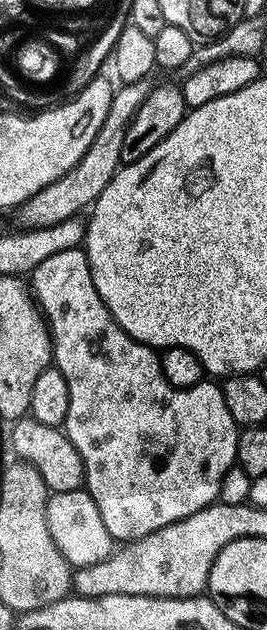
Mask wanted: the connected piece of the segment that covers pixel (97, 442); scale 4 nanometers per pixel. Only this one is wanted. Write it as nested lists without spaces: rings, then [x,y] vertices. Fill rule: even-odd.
[[[85,248],[60,251],[60,255],[51,255],[50,258],[44,259],[44,263],[40,263],[34,272],[29,274],[28,284],[35,301],[38,302],[38,308],[42,310],[42,315],[46,318],[46,324],[50,327],[50,341],[54,345],[53,368],[61,371],[64,375],[64,383],[68,383],[68,415],[64,432],[66,438],[76,447],[76,451],[80,451],[80,459],[84,463],[86,472],[84,488],[92,495],[96,507],[100,507],[100,519],[104,519],[104,527],[108,527],[108,535],[111,539],[118,543],[139,541],[144,539],[144,535],[152,535],[160,527],[168,527],[168,523],[176,523],[204,507],[215,504],[218,501],[220,483],[224,475],[238,460],[240,432],[239,425],[234,422],[228,411],[228,403],[224,403],[221,384],[210,379],[203,379],[199,385],[194,385],[191,389],[172,387],[162,374],[161,356],[149,345],[132,339],[132,335],[128,335],[128,331],[124,331],[120,323],[116,323],[104,299],[100,299],[100,291],[96,291],[96,283],[92,283],[92,271],[88,267]]]

